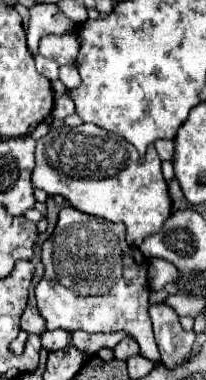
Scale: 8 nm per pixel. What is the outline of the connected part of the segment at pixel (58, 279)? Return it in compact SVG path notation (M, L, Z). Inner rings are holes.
M66 206L58 214L54 234L42 244L42 264L44 276L34 296L48 330L84 330L88 334L126 332L140 344L144 358L160 364L148 316L150 288L146 280L146 258L126 242L124 224L114 224Z

